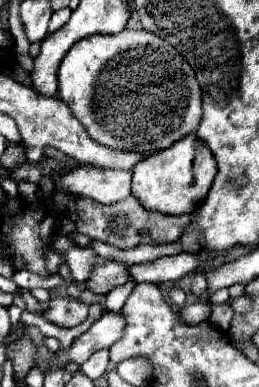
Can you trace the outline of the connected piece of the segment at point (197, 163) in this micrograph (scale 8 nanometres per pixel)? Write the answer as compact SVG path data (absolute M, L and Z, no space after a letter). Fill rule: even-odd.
M193 133L185 139L173 143L169 149L153 153L149 159L143 159L137 169L133 169L133 183L131 183L131 195L147 209L147 211L159 211L163 215L183 215L193 213L207 197L207 191L213 183L217 165L213 159L213 153L207 145L201 143L201 139Z

